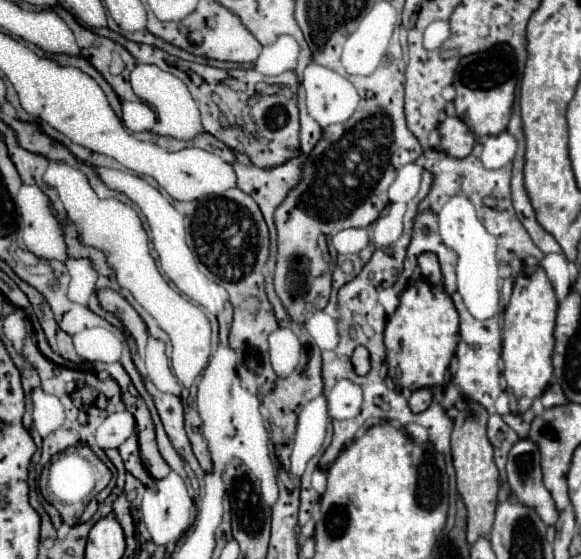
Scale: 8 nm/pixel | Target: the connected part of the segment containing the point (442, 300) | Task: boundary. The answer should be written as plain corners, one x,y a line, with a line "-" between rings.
420,279
400,295
400,305
386,323
384,345
390,379
398,385
398,389
410,391
442,385
458,341
458,313
452,299
444,289
432,287
430,283

